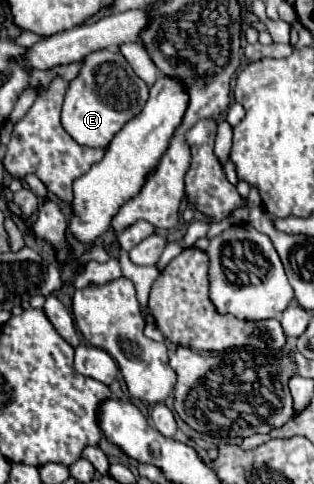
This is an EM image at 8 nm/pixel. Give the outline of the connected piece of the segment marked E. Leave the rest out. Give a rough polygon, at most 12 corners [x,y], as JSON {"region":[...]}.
{"region":[[121,52],[85,56],[61,124],[105,150],[149,86]]}

